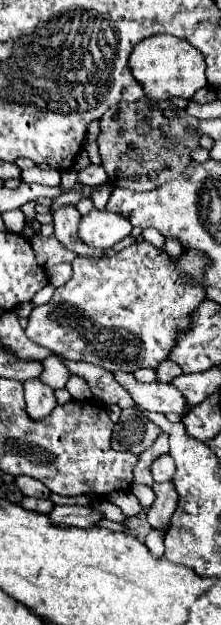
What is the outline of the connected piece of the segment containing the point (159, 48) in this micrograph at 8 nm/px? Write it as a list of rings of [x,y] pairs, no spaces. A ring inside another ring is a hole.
[[[153,35],[143,39],[129,57],[129,67],[133,77],[145,91],[149,99],[173,99],[183,97],[191,99],[195,91],[205,87],[205,59],[199,49],[195,49],[185,39],[177,39],[173,35]]]

